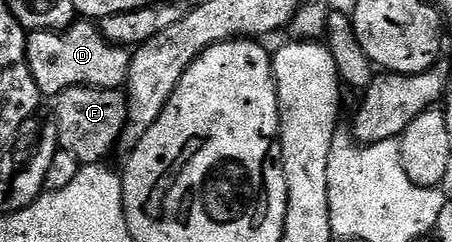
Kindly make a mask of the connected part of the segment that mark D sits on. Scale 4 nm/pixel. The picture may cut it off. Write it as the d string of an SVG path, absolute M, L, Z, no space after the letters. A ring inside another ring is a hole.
M74 21L64 31L29 31L27 63L42 96L56 97L72 87L102 87L116 91L129 81L130 52L108 43L93 21Z

